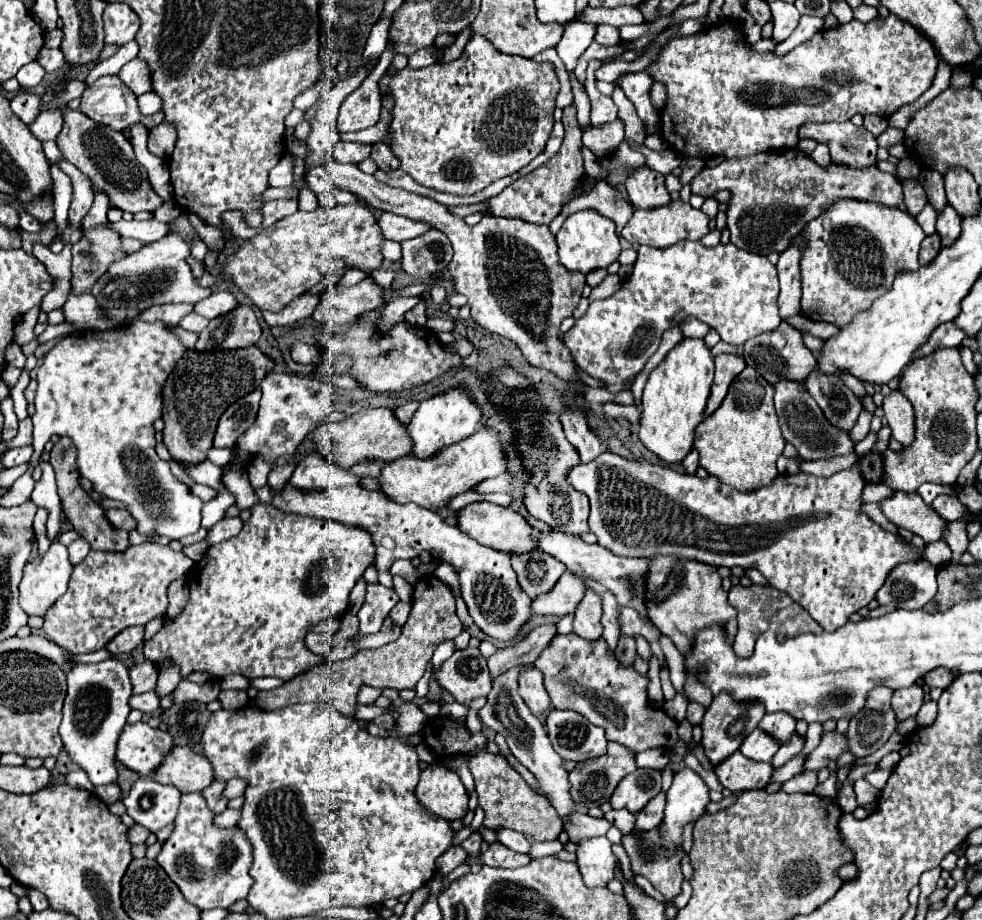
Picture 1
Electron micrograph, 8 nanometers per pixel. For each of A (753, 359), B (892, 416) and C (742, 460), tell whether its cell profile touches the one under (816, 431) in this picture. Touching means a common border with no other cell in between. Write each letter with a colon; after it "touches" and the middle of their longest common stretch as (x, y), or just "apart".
A: touches (789, 380)
B: apart
C: touches (776, 414)

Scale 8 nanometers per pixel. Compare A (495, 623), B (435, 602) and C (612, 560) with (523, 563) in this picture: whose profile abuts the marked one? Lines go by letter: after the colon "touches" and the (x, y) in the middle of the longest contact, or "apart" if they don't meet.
A: touches (517, 580)
B: apart
C: touches (553, 556)

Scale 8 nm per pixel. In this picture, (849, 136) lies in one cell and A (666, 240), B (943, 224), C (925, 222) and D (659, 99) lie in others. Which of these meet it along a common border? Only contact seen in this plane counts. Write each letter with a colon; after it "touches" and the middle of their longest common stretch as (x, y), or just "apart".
A: apart
B: apart
C: apart
D: apart

